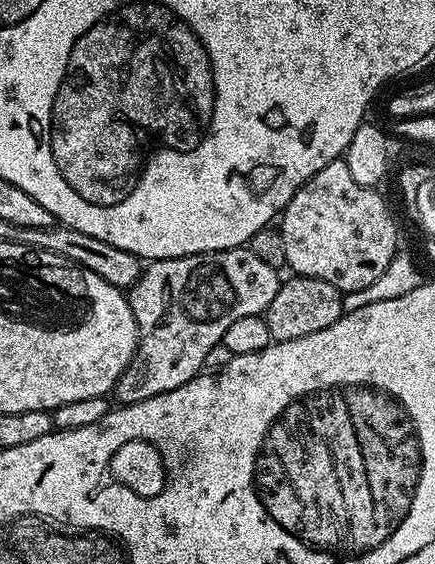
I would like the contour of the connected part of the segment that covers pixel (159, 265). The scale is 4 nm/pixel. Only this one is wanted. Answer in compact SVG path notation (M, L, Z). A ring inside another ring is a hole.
M248 247L239 249L224 249L223 251L215 251L214 253L196 253L195 255L187 255L186 257L172 257L171 259L163 259L162 261L150 261L141 270L141 277L136 285L128 290L129 306L135 315L135 323L137 324L137 351L133 354L133 362L123 371L123 375L117 380L115 397L121 405L130 405L131 403L139 403L143 399L151 399L160 393L167 391L175 391L175 387L183 387L183 383L190 381L192 377L198 376L206 368L205 360L210 355L211 349L221 344L223 339L223 331L227 331L227 327L231 327L231 323L235 323L235 319L243 319L243 315L262 316L265 308L271 303L271 299L275 299L275 295L279 291L283 277L280 272L271 267L267 267L267 263L263 263L263 259L259 259L259 255L255 255Z

